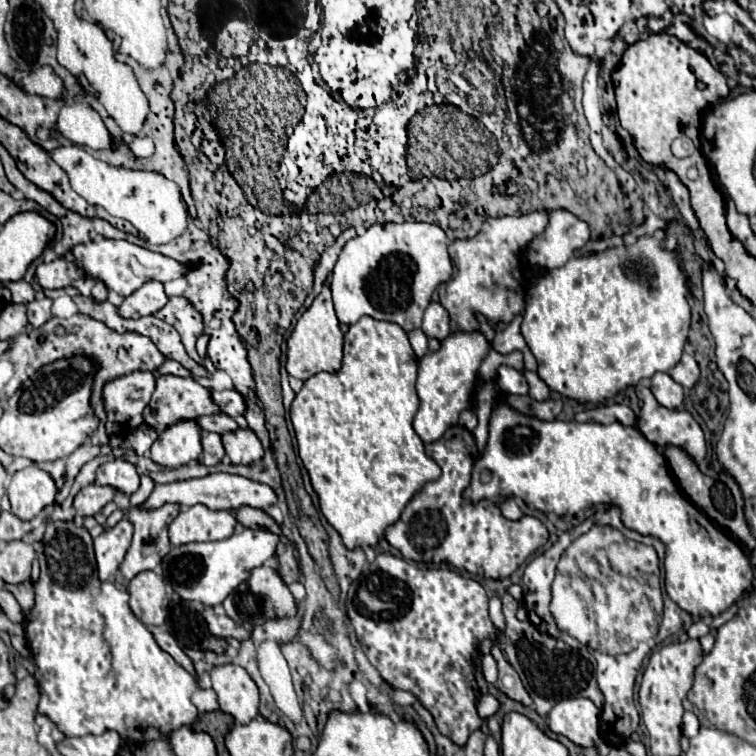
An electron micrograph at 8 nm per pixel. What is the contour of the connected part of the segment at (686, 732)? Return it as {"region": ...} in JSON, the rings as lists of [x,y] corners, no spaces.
{"region":[[[692,711],[684,713],[684,725],[682,725],[682,735],[684,737],[694,737],[698,733],[698,717]]]}

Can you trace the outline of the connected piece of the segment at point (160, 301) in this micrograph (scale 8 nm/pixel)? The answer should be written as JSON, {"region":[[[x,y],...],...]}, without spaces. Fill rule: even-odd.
{"region":[[[146,281],[138,291],[134,291],[130,297],[122,301],[122,305],[118,307],[118,313],[126,319],[140,319],[144,315],[152,315],[158,309],[162,309],[166,301],[168,297],[164,293],[162,283]]]}

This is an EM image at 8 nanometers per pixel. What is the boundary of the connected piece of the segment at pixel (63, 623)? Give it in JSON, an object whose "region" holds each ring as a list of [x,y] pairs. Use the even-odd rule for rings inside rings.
{"region":[[[52,521],[52,523],[48,523],[46,525],[46,533],[44,533],[44,539],[42,539],[42,545],[44,545],[44,549],[38,553],[38,561],[40,561],[40,569],[42,569],[42,573],[40,573],[40,579],[38,579],[38,583],[34,585],[34,589],[36,589],[36,601],[34,601],[34,607],[26,613],[26,621],[24,621],[24,629],[26,629],[26,639],[28,639],[28,645],[30,645],[30,655],[32,655],[32,659],[34,659],[34,663],[36,663],[36,673],[34,673],[34,679],[36,679],[36,683],[38,683],[38,687],[40,687],[40,705],[38,705],[38,711],[40,713],[44,713],[44,715],[48,715],[56,725],[58,725],[58,729],[66,735],[66,737],[80,737],[80,735],[84,735],[84,733],[92,733],[92,735],[102,735],[104,731],[108,731],[110,727],[120,735],[120,739],[122,739],[122,743],[128,743],[128,745],[142,745],[142,741],[154,741],[154,739],[166,739],[166,737],[170,737],[170,733],[172,731],[176,731],[176,729],[180,729],[180,727],[184,727],[184,725],[192,725],[194,723],[194,719],[196,719],[196,715],[198,715],[198,711],[196,711],[196,707],[194,707],[194,703],[190,701],[192,699],[192,695],[200,689],[200,685],[198,685],[198,681],[196,681],[196,677],[194,675],[190,675],[188,671],[184,671],[168,653],[164,653],[160,647],[158,647],[158,643],[154,641],[154,637],[152,637],[152,633],[136,619],[136,615],[130,611],[130,607],[128,607],[128,593],[126,591],[118,591],[118,587],[116,587],[114,582],[101,582],[98,581],[98,577],[96,577],[96,561],[94,561],[94,551],[92,551],[92,537],[90,537],[90,533],[84,529],[84,527],[78,527],[74,521]],[[104,625],[106,625],[106,639],[110,641],[110,647],[112,647],[112,655],[110,655],[110,647],[108,647],[108,643],[106,643],[106,639],[104,639]]]}

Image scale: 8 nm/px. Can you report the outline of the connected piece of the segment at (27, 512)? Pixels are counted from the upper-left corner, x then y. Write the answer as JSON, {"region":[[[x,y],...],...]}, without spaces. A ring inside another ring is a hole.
{"region":[[[30,465],[12,475],[8,497],[12,503],[12,513],[22,521],[34,519],[44,507],[54,503],[56,485],[52,477],[36,465]]]}

